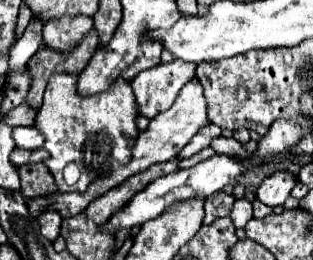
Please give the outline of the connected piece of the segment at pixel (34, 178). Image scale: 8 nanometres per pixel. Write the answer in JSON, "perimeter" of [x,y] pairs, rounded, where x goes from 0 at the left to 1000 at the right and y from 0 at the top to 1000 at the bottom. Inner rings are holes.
{"perimeter":[[[80,631],[61,646],[61,677],[67,677],[67,746],[80,762],[118,762],[182,738],[182,708],[163,662],[150,662],[144,631]]]}

